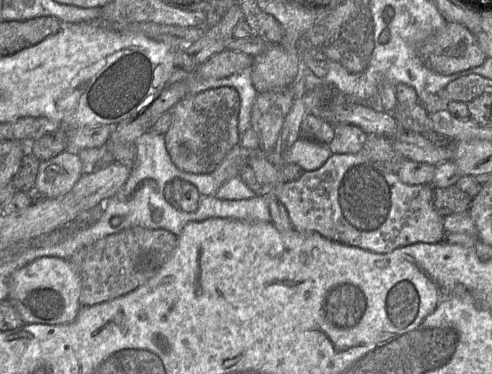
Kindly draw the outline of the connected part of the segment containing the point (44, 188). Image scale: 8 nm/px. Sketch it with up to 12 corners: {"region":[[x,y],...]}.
{"region":[[64,151],[40,163],[35,189],[47,198],[69,193],[83,174]]}

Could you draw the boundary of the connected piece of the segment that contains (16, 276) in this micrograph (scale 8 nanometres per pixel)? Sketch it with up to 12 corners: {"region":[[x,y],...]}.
{"region":[[64,259],[14,271],[8,300],[27,324],[68,324],[81,279]]}

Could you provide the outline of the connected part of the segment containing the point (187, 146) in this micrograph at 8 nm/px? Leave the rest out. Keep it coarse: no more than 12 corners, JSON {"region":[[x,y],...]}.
{"region":[[239,94],[180,100],[164,134],[175,166],[213,172],[239,142]]}

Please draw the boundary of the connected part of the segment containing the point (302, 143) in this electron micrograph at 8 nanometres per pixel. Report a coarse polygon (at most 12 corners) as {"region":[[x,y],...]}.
{"region":[[299,138],[282,156],[305,171],[332,155],[329,145]]}

